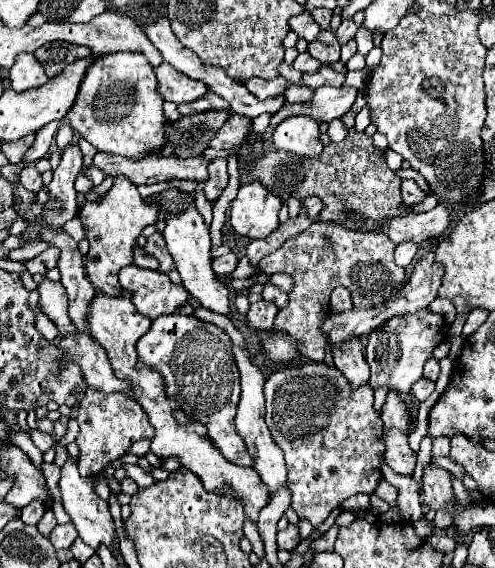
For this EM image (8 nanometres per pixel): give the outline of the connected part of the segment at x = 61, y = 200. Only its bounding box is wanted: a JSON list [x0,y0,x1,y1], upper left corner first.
[21,145,83,243]

